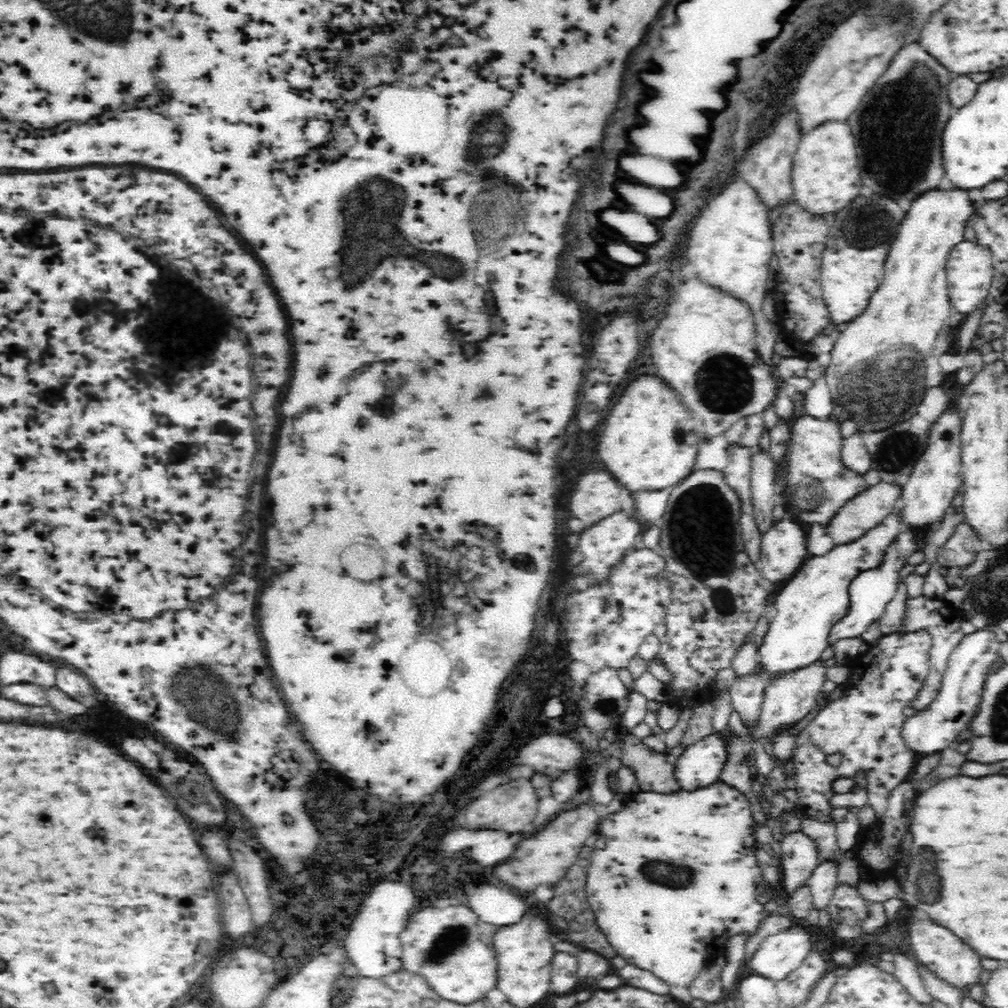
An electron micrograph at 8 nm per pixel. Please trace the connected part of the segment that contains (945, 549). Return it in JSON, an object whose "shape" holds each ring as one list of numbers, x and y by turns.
{"shape":[[965,521,963,524,958,524,954,535,938,548,936,562,941,567,967,568,974,562,972,554,978,550,994,550,994,546,980,539,974,527]]}

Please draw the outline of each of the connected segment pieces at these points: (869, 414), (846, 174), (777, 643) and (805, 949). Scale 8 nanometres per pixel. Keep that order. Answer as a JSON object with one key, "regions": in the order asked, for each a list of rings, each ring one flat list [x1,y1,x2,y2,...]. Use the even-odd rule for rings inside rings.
{"regions":[[[950,190,950,194,946,196,946,192,942,192,944,196,928,196,928,198,920,198,916,200,916,204,912,204,908,216,904,218,904,224,900,226,900,232,896,236,896,242,892,244,892,250,888,254,888,260,886,260,886,276,884,276,884,282,880,284,880,288,876,290,876,296,872,296,872,304,868,306,868,310,864,314,860,314,854,320,848,322,845,330,839,332,838,338,834,343,831,352,831,361,823,372,823,378,828,385,831,392,831,401,834,405,834,419,838,422,843,420,852,420,856,422,857,432,878,432,878,430,884,430,890,428,890,426,908,420,914,413,917,412,917,406,922,402,924,393,927,388,932,388,941,384,943,380,943,371,938,363,938,359,942,354,948,353,950,350,950,304,948,304,948,290,946,290,946,258,950,254,950,250,958,244,958,242,965,241,964,232,968,218,974,213,972,202,968,200,968,192,966,196,958,190]],[[847,121,826,122,801,136,792,162,792,201,807,214,828,216,836,214,863,193,856,145],[858,180,858,186,854,182]],[[897,512,886,516,878,526,867,530,860,538,856,540,834,545,833,548,822,556,810,556,800,566,798,572,782,587,778,592,774,604,776,615,769,623,768,630,764,636,765,644,758,649,759,664,762,666,765,677,768,680,776,678,778,674,788,674,805,666,812,665,821,660,821,654,826,650,829,636,834,624,838,624,842,618,850,613,850,584,856,576,884,566,884,558,896,536,906,528,903,522,900,522]],[[802,923,769,935,758,950,743,963,748,974,757,974,775,982,786,978,811,951,812,932]]]}

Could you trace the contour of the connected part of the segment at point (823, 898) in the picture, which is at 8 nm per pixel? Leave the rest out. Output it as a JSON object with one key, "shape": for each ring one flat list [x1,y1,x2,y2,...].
{"shape":[[826,860,819,864,808,878,807,887,809,888,813,908,818,912,826,910,834,898,834,890,838,888,837,881,838,863,832,860]]}

